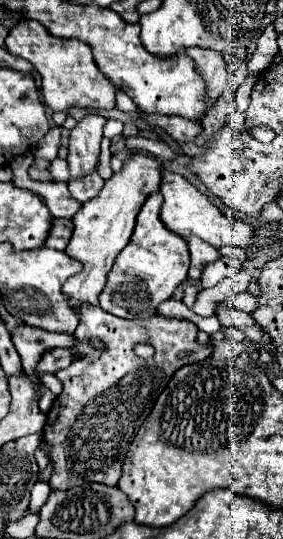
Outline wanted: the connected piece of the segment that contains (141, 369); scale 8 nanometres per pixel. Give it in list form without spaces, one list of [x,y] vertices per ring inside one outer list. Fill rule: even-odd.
[[[99,306],[85,308],[79,320],[81,322],[75,330],[79,344],[75,348],[79,348],[85,356],[75,360],[69,368],[55,374],[63,382],[63,392],[61,396],[55,398],[43,428],[43,442],[47,444],[49,458],[53,462],[53,474],[49,478],[51,490],[69,490],[73,486],[83,486],[91,482],[117,486],[129,444],[133,442],[137,430],[149,416],[157,396],[165,390],[165,386],[181,366],[207,360],[213,354],[213,344],[199,344],[197,326],[185,320],[165,320],[159,316],[151,316],[147,320],[121,320],[121,318],[115,318],[113,314],[103,312]],[[89,338],[103,340],[107,344],[107,352],[93,350],[91,344],[87,342]],[[139,342],[147,342],[155,346],[155,354],[149,360],[141,360],[139,356],[133,354],[133,344],[139,344]],[[183,350],[193,350],[193,356],[183,360],[177,358],[177,354]]]

